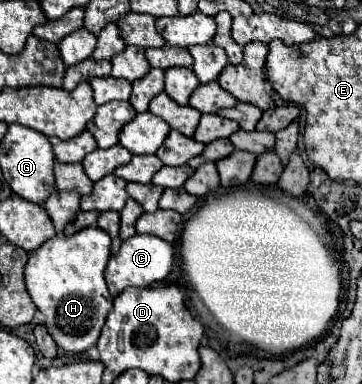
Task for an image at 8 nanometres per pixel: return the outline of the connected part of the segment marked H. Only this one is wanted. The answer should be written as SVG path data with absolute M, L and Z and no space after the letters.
M93 226L83 228L73 236L57 234L29 254L25 264L27 292L37 310L45 316L47 332L53 336L57 346L67 352L85 352L91 348L113 308L113 298L103 278L103 270L111 256L109 248L109 234Z

